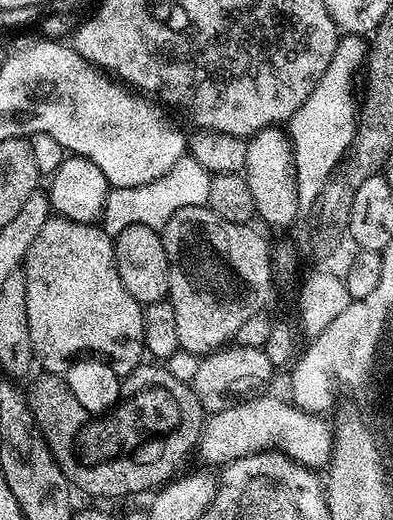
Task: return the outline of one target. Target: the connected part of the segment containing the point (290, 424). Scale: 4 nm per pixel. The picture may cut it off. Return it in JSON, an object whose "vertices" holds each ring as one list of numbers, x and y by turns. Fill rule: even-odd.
{"vertices":[[255,395,245,401,238,402,236,405,230,405,224,411,209,414,202,426,202,435,198,438,196,453,199,453,210,465,225,467,231,465,236,459,267,450,273,446,270,444,282,441,281,450,298,465,305,465,306,468,315,471,321,470,321,465,323,467,329,466,335,438,332,430,330,431,329,427,326,426,327,418,316,413,306,413,289,400,286,402,281,401,278,397,262,396,266,395]]}

